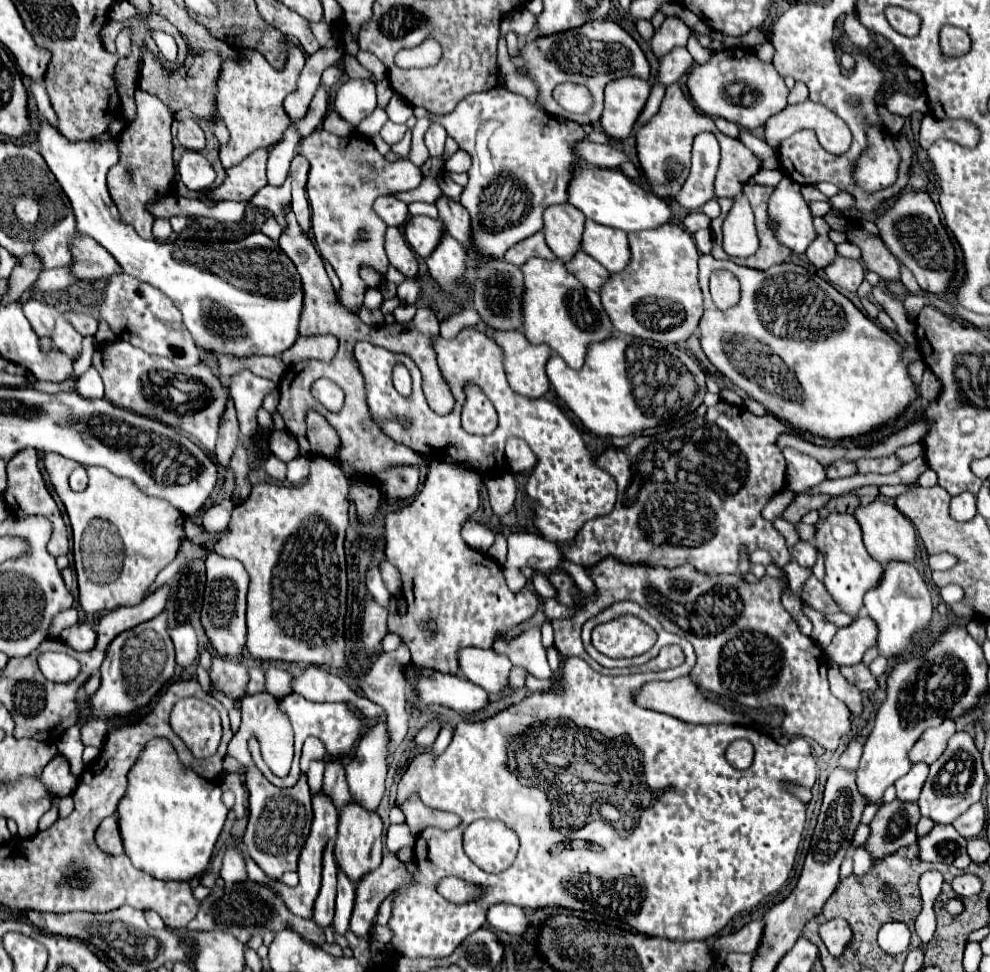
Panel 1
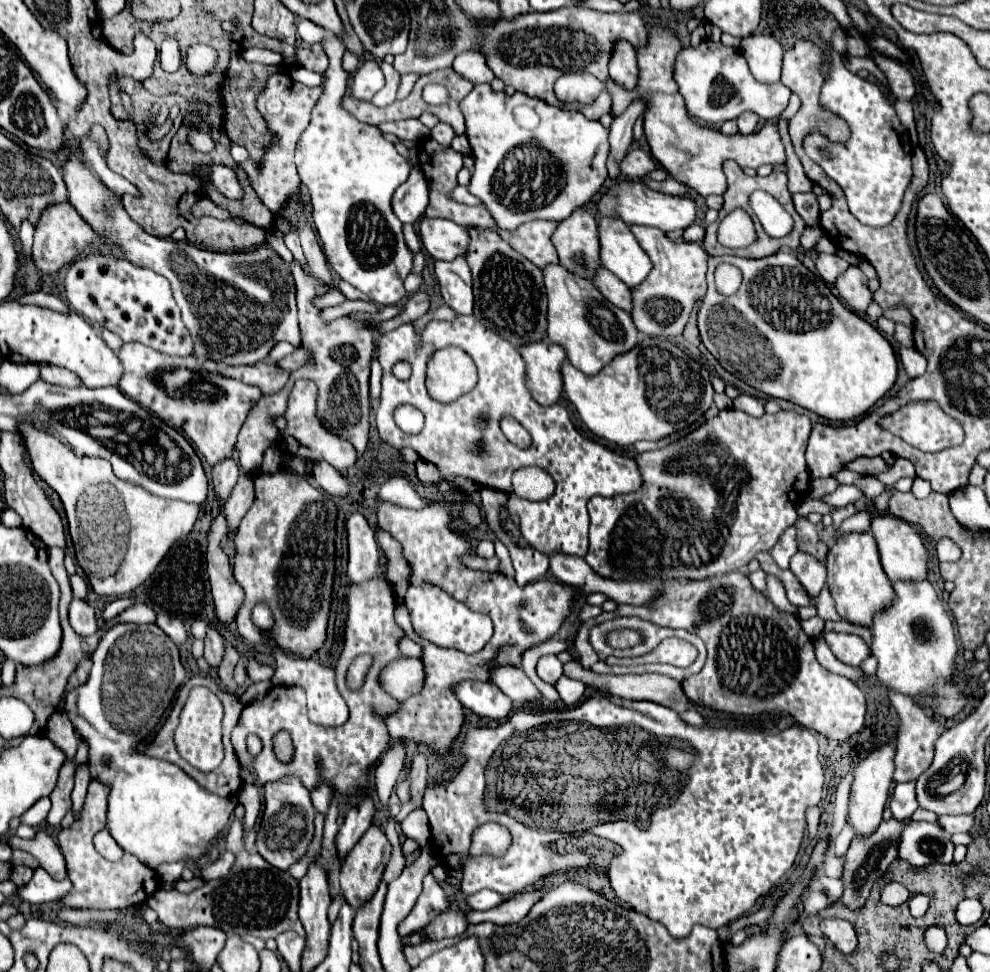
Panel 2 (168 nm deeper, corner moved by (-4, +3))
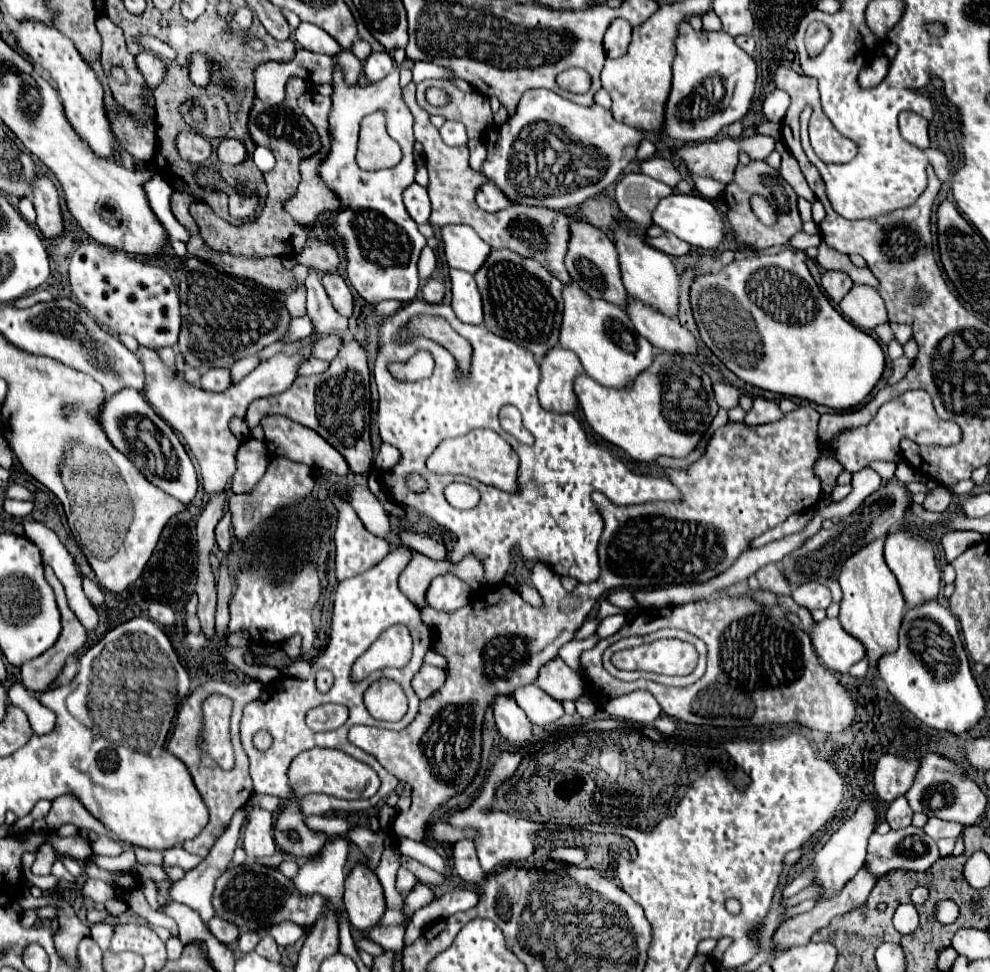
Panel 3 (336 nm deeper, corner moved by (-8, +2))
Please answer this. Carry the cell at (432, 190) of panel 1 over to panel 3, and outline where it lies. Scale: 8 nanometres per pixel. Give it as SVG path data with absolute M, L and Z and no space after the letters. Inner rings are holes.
M485 183L479 187L475 201L483 211L499 211L509 205L509 201L503 197L503 193L499 189L495 189L491 183Z

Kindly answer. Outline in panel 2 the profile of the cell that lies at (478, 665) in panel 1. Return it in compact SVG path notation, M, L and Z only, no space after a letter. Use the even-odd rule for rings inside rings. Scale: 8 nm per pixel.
M493 668L491 682L495 682L499 690L505 692L517 708L523 708L525 704L531 704L541 698L541 692L521 668Z

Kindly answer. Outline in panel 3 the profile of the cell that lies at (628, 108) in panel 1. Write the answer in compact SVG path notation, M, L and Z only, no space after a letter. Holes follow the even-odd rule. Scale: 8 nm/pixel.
M615 19L609 25L609 29L605 33L605 39L603 39L605 53L607 53L609 59L619 59L627 53L627 47L631 43L631 29L633 27L623 19Z

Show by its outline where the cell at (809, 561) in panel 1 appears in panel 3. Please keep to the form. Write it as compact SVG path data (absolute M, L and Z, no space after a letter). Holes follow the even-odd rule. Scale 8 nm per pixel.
M809 581L792 591L791 597L802 607L810 611L826 610L831 605L831 591L817 581Z

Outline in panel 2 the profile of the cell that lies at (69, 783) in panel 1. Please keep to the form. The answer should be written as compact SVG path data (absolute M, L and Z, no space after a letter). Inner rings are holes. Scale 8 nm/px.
M43 798L43 800L37 800L23 816L21 816L21 824L27 824L27 826L33 826L37 828L41 822L45 822L47 818L47 812L51 808L51 802L49 798Z

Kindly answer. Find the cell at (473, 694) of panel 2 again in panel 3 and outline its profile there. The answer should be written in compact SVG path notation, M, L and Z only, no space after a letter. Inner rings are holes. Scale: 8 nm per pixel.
M497 695L491 701L493 717L503 739L511 741L515 747L523 747L531 741L531 721L523 709L509 695Z

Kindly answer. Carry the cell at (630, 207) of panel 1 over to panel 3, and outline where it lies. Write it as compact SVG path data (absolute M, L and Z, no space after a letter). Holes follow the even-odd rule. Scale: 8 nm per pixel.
M673 193L669 197L663 197L653 211L653 223L677 235L679 239L691 243L697 249L715 249L725 237L725 223L721 219L721 213L715 209L715 205L709 199L699 195Z

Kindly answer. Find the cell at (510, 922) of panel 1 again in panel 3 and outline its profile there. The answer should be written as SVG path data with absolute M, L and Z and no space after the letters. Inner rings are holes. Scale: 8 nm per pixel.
M453 889L453 891L437 897L431 905L419 909L417 917L413 917L413 923L409 923L409 929L405 935L405 945L413 943L419 937L423 927L427 927L443 917L449 917L457 911L473 909L477 903L479 903L479 893L471 891L471 889Z

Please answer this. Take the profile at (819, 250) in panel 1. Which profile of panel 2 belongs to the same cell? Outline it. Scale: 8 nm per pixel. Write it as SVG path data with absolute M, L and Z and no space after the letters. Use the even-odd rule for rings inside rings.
M819 254L819 258L815 260L815 266L821 280L827 286L833 286L835 280L849 268L849 264L843 258L837 258L835 254Z

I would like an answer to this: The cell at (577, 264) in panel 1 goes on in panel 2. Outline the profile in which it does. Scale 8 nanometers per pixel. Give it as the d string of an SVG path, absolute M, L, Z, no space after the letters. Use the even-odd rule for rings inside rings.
M599 268L593 284L597 286L597 290L617 308L631 312L633 310L633 300L631 300L631 290L627 288L627 284L623 284L615 274L607 272L605 268Z

